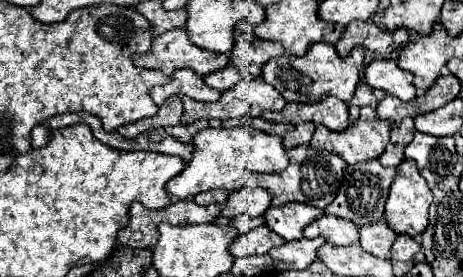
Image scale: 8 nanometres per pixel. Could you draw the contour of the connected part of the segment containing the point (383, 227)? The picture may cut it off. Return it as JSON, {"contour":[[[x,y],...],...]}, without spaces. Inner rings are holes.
{"contour":[[[379,220],[375,224],[361,228],[361,248],[377,258],[389,258],[391,244],[395,242],[397,234],[391,232],[391,226],[387,226],[385,220]]]}

